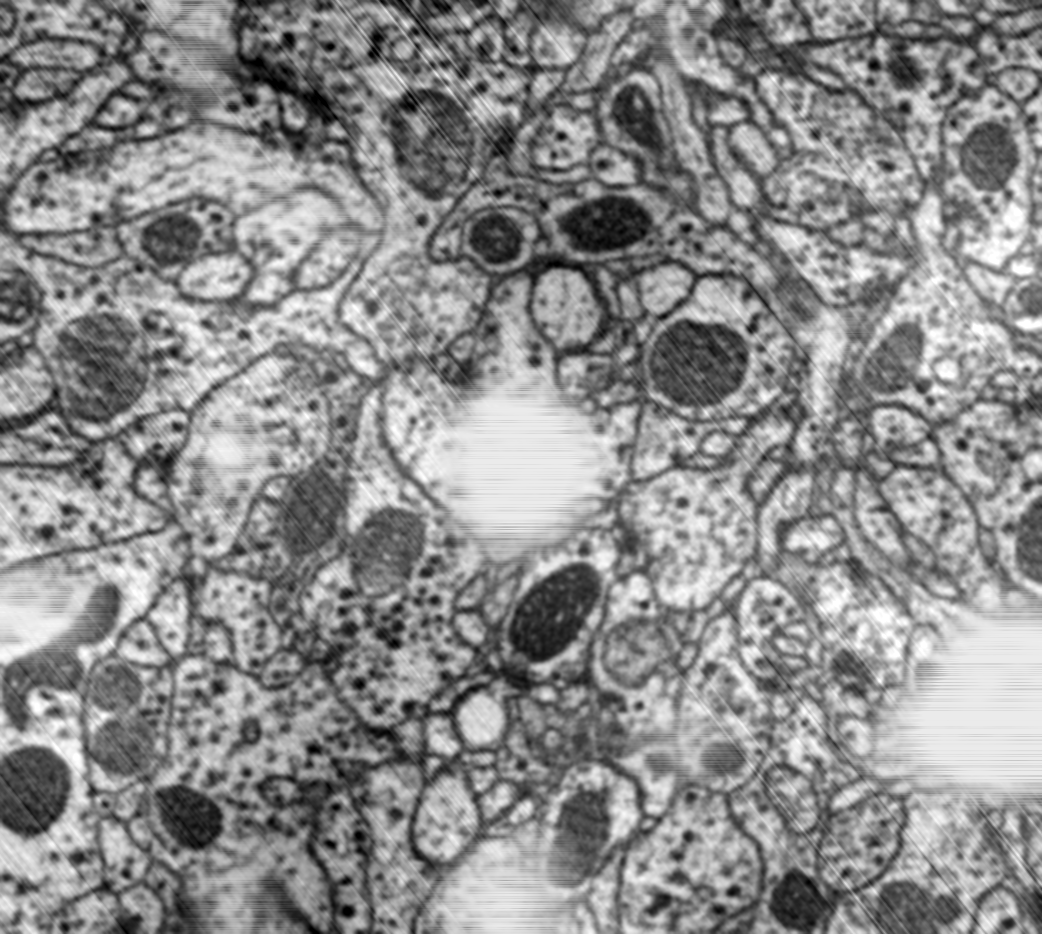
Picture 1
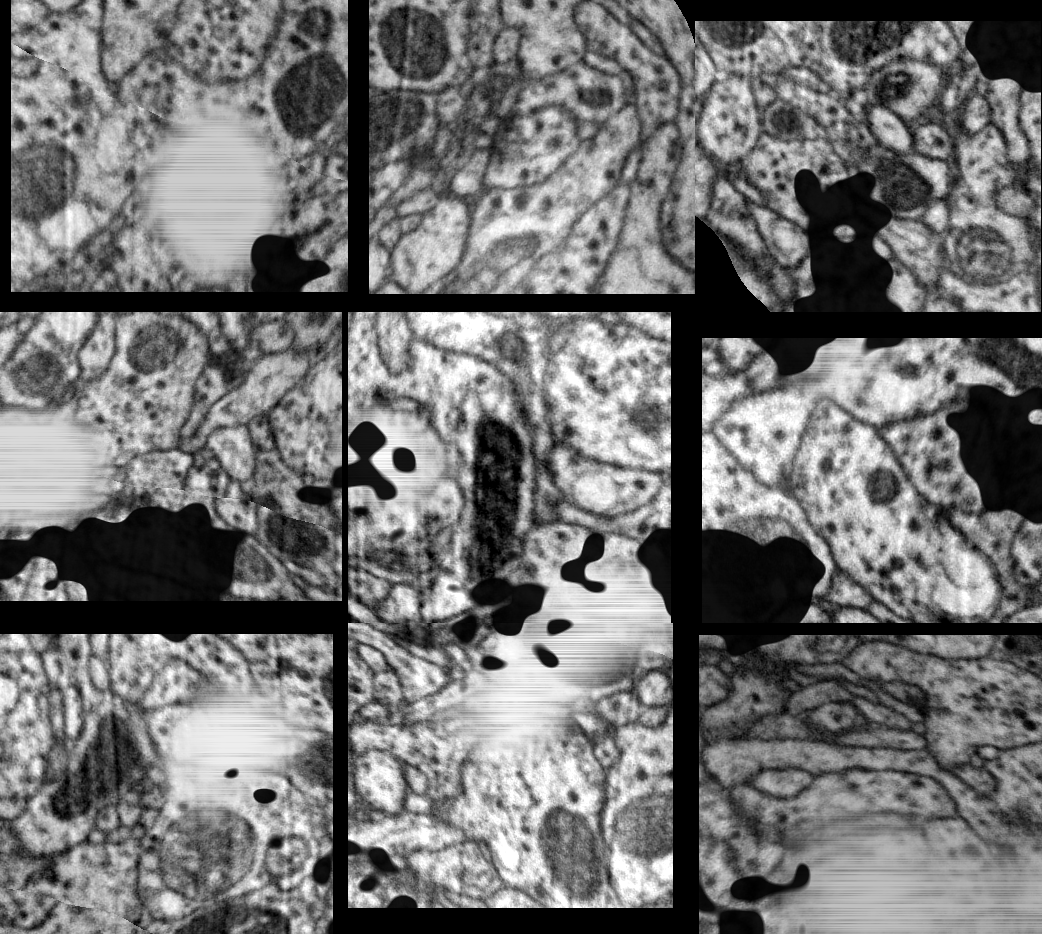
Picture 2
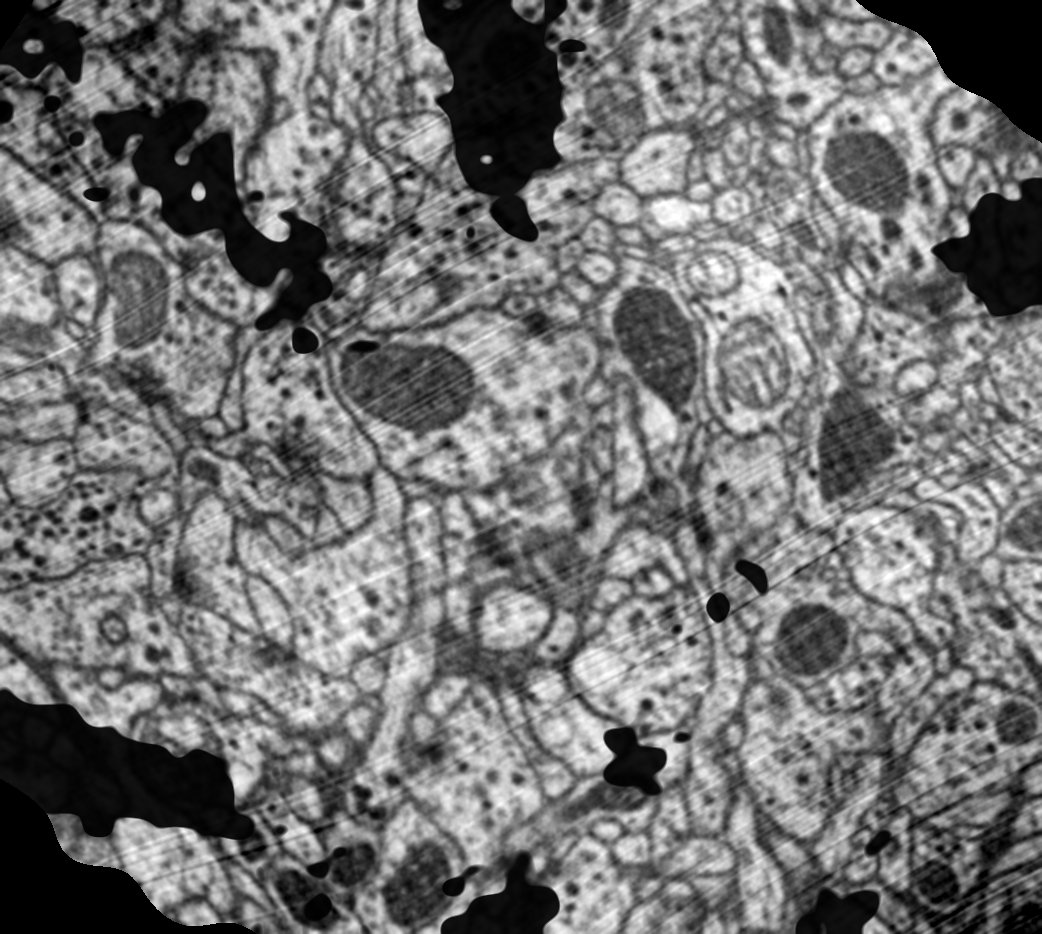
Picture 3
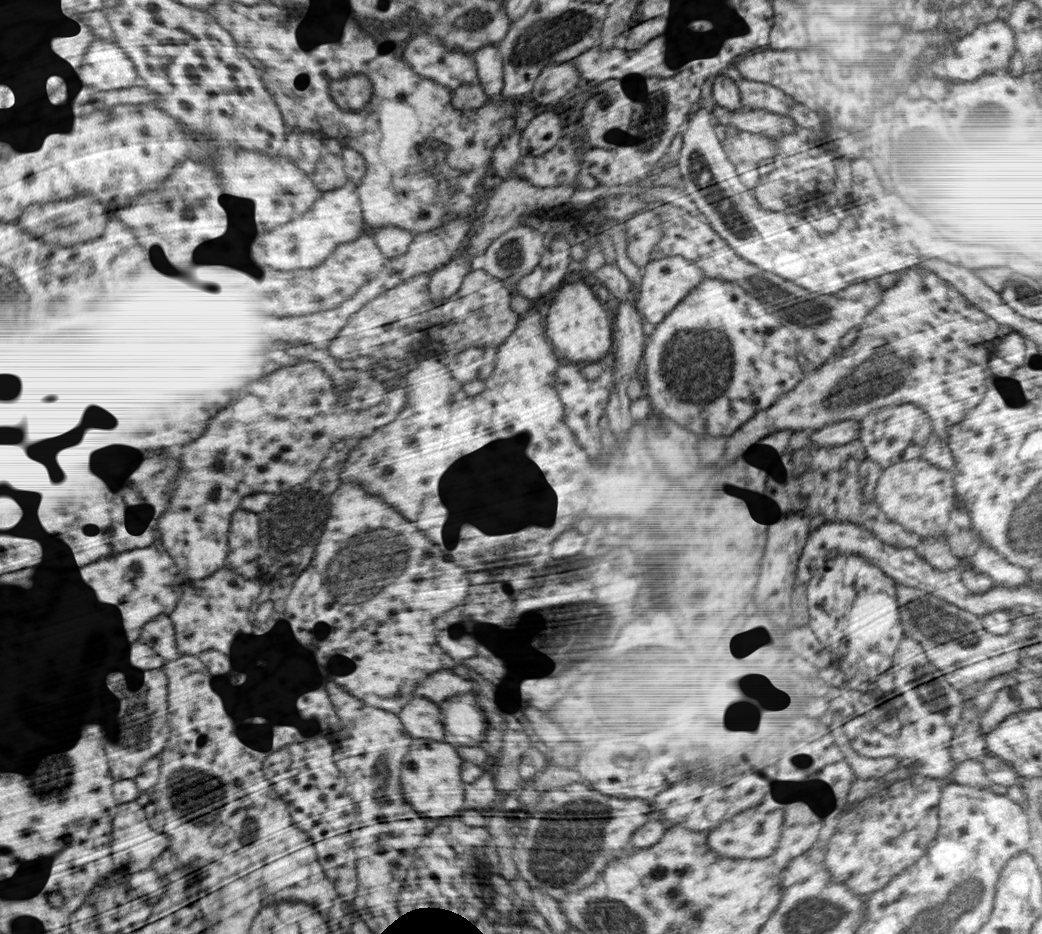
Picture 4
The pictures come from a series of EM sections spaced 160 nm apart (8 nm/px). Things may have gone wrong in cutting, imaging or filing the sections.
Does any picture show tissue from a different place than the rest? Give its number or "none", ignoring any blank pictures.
none

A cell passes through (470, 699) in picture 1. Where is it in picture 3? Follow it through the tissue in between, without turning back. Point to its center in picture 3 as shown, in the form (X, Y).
(668, 213)

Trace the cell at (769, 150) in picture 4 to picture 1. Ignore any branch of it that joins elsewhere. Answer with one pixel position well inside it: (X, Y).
(747, 141)

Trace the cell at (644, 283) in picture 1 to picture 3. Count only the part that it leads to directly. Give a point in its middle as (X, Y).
(592, 743)

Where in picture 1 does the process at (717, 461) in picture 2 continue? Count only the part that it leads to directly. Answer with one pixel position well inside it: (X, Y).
(105, 378)

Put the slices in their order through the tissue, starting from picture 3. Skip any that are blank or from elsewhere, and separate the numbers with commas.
3, 2, 4, 1

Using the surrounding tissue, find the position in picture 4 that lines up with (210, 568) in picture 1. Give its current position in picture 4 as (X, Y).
(195, 577)

